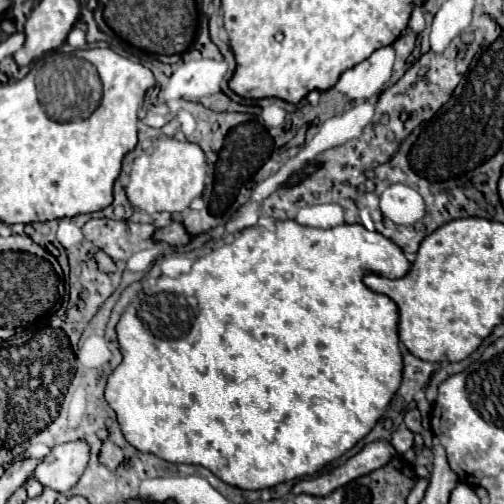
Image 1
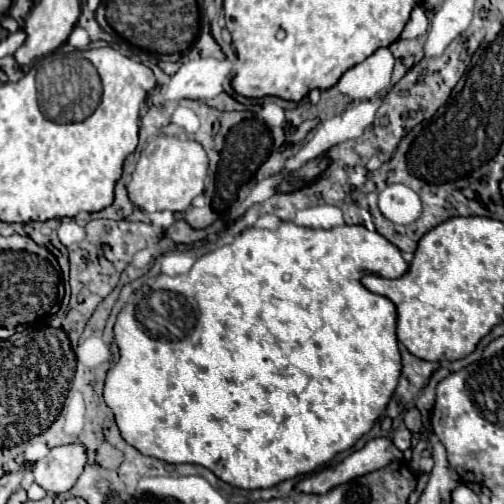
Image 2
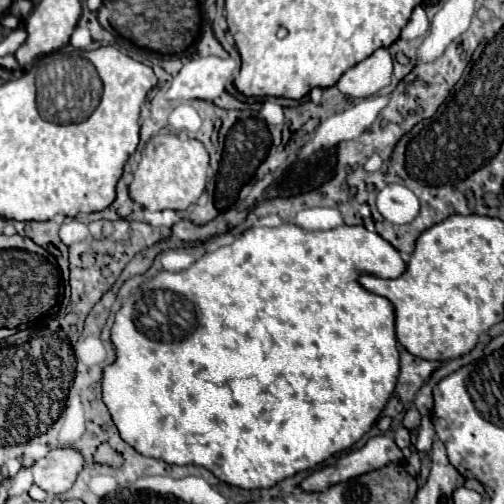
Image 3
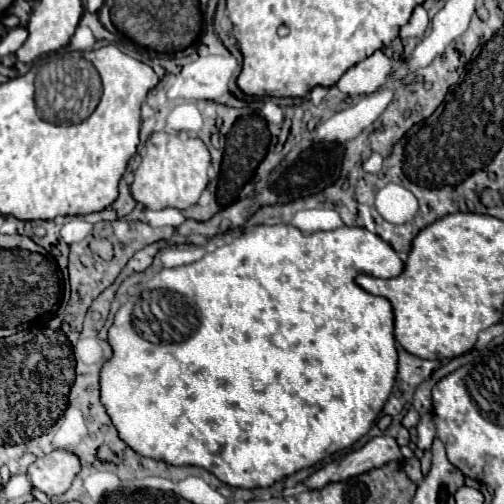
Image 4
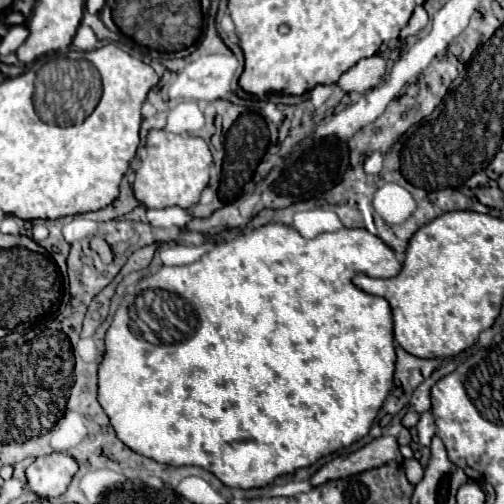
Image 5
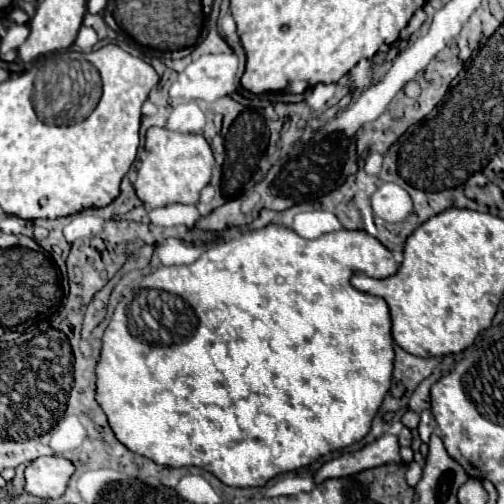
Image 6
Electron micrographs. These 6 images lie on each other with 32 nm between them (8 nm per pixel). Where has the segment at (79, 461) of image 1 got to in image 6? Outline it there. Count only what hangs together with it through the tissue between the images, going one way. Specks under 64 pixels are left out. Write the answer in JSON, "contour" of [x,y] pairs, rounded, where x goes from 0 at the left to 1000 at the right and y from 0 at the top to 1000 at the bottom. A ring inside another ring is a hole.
{"contour":[[[79,905],[48,933],[52,944],[48,972],[52,980],[71,984],[87,996],[111,992],[127,980],[143,940],[147,940],[147,925],[139,913],[123,905]]]}

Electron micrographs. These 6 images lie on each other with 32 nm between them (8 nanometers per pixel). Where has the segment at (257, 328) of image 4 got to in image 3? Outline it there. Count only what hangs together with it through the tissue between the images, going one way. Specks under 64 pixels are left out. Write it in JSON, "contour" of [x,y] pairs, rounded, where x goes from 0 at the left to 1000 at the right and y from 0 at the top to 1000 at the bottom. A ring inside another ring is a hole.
{"contour":[[[556,444],[556,448],[548,448],[548,452],[528,452],[528,448],[492,452],[484,456],[476,468],[470,468],[460,484],[452,484],[452,488],[444,488],[442,462],[431,466],[429,474],[413,476],[405,484],[337,496],[369,496],[373,504],[385,508],[385,520],[381,520],[377,528],[369,528],[369,536],[361,536],[361,540],[329,540],[329,532],[321,528],[321,516],[317,516],[315,504],[292,538],[290,546],[302,552],[298,567],[310,571],[310,579],[294,579],[294,587],[286,587],[286,595],[278,595],[278,603],[270,603],[270,635],[278,635],[278,651],[286,651],[286,659],[294,659],[294,671],[290,671],[290,667],[270,651],[270,643],[266,643],[266,631],[262,631],[262,615],[266,615],[266,611],[262,611],[262,607],[246,607],[246,603],[242,603],[242,611],[234,615],[230,635],[226,635],[226,647],[222,647],[222,659],[218,659],[218,675],[222,675],[226,690],[230,690],[230,714],[226,714],[226,722],[214,722],[214,726],[206,730],[206,738],[202,738],[202,794],[206,794],[210,810],[214,810],[218,821],[222,821],[222,833],[226,833],[226,841],[230,841],[234,857],[238,857],[238,869],[242,869],[250,881],[258,881],[258,885],[262,885],[270,897],[278,897],[282,905],[313,909],[313,913],[325,913],[325,917],[333,917],[333,921],[357,921],[357,925],[361,925],[361,921],[389,921],[389,925],[405,925],[405,929],[413,929],[433,952],[456,960],[456,964],[472,964],[472,968],[492,968],[492,972],[496,972],[496,968],[536,968],[536,964],[544,964],[548,956],[556,956],[556,952],[563,952],[563,948],[571,948],[571,944],[583,944],[587,937],[623,929],[627,921],[643,917],[643,913],[655,909],[659,901],[679,897],[679,893],[694,889],[698,881],[706,881],[706,877],[738,849],[738,841],[742,841],[746,829],[754,825],[762,802],[770,798],[770,790],[774,790],[774,782],[778,782],[778,774],[782,774],[782,766],[786,766],[786,746],[790,746],[790,734],[794,734],[794,714],[790,714],[786,663],[782,663],[782,607],[778,607],[762,587],[746,587],[746,583],[734,583],[730,575],[722,575],[722,571],[710,563],[710,548],[714,548],[714,544],[738,544],[738,548],[750,548],[750,552],[790,552],[790,548],[806,536],[806,524],[798,520],[798,512],[794,512],[794,504],[786,500],[786,492],[778,492],[778,484],[770,484],[770,480],[766,480],[758,468],[750,468],[746,460],[726,456],[722,448],[675,448],[675,452],[663,452],[663,456],[647,456],[647,460],[639,460],[639,456],[631,456],[631,460],[603,460],[599,452],[591,452],[591,448],[583,448],[583,444]],[[369,587],[381,587],[385,615],[389,615],[393,633],[393,647],[385,651],[385,659],[381,659],[377,667],[369,667],[369,663],[373,663],[373,639],[381,639],[381,599],[377,599]]]}

